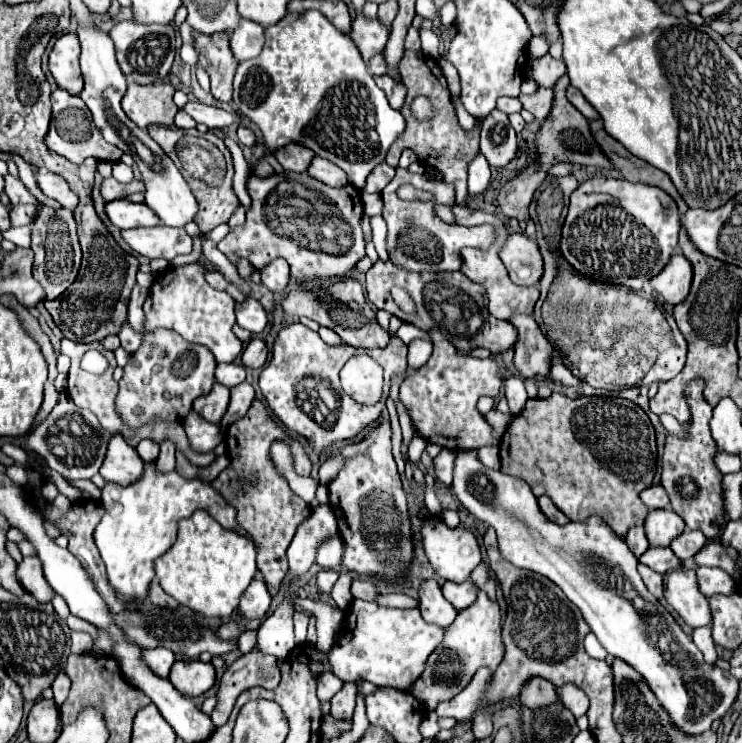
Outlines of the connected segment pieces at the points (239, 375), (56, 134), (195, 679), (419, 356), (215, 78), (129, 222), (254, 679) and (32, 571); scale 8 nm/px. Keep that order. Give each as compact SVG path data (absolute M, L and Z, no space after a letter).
M240 362L218 364L216 366L216 382L224 384L226 388L234 388L246 380L246 368Z
M58 88L52 92L52 122L50 122L50 130L48 136L44 138L44 144L58 152L60 156L68 158L74 164L84 162L86 158L96 158L100 162L118 162L122 158L122 150L108 144L100 134L98 128L92 124L92 116L88 112L88 106L84 104L84 100L80 96L72 96L66 90Z
M178 660L178 662L174 662L168 680L174 684L174 688L178 692L194 698L194 696L208 692L214 686L216 672L210 662L204 664L200 660L194 660L194 662Z
M412 340L408 344L408 368L416 370L422 364L428 362L432 354L432 342L430 340Z
M194 32L194 46L198 52L198 62L210 74L212 80L212 96L218 102L232 100L232 78L236 72L236 58L230 50L230 34L216 32L212 36L204 36Z
M112 200L106 204L106 214L120 230L136 226L158 226L160 218L144 202L136 204L130 200Z
M256 648L250 654L240 656L222 676L216 698L218 704L214 712L210 714L214 726L226 724L236 698L252 688L252 686L264 686L264 688L276 688L280 682L280 672L276 666L276 656L264 656Z
M28 556L18 564L16 576L20 580L20 584L26 588L26 592L30 592L36 600L40 602L50 602L54 592L52 588L48 588L48 582L44 580L42 574L42 566L40 560L36 556Z

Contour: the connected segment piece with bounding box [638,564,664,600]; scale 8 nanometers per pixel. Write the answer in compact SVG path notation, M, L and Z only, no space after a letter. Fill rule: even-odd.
M638 564L638 572L640 572L640 576L642 576L644 584L648 586L648 590L650 590L658 600L662 600L664 576L662 576L662 574L658 574L658 572L654 572L652 568L648 568L648 566L644 566L644 564Z

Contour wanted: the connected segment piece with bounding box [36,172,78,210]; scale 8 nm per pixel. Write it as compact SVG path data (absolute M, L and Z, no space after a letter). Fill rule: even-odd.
M38 172L36 174L36 182L38 182L40 190L48 198L54 198L56 202L60 202L62 208L68 208L68 210L74 210L76 208L78 198L72 192L72 188L68 188L68 182L62 176L56 176L52 172Z

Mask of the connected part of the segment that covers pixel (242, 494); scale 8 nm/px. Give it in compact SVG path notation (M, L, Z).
M254 400L250 406L250 412L236 420L226 430L226 446L230 456L230 466L220 472L220 476L212 482L212 486L238 510L238 524L254 536L254 540L260 544L258 550L258 570L262 572L270 594L276 596L280 584L284 582L288 574L288 560L286 560L286 548L292 542L292 536L296 534L296 528L302 520L310 516L310 506L296 496L286 480L282 480L270 458L268 448L274 440L282 440L292 448L292 456L296 458L296 472L300 476L310 476L312 462L304 450L304 446L292 438L286 436L284 428L274 422L274 418L268 414L266 406L260 400Z

